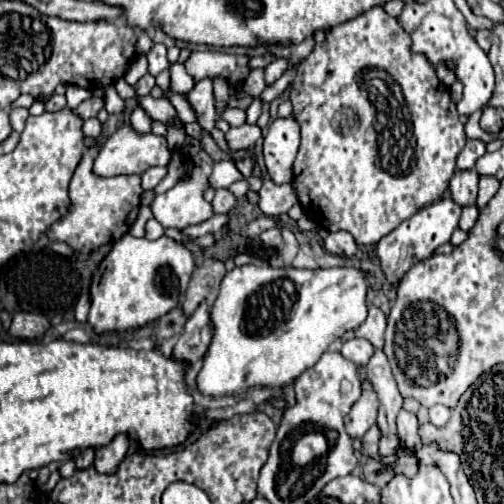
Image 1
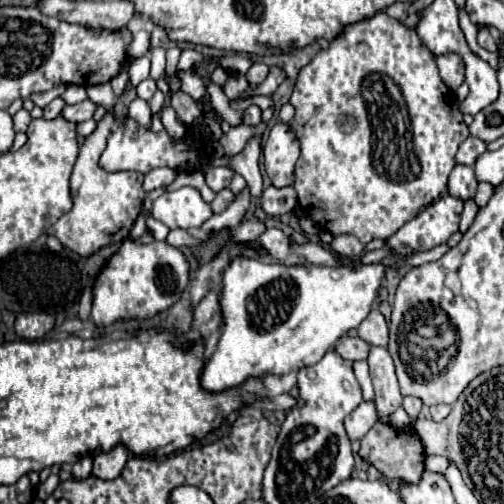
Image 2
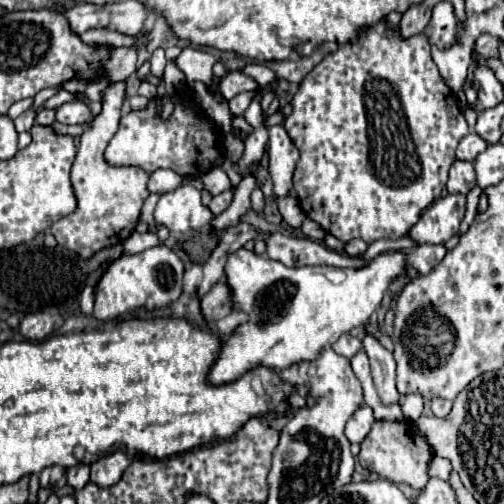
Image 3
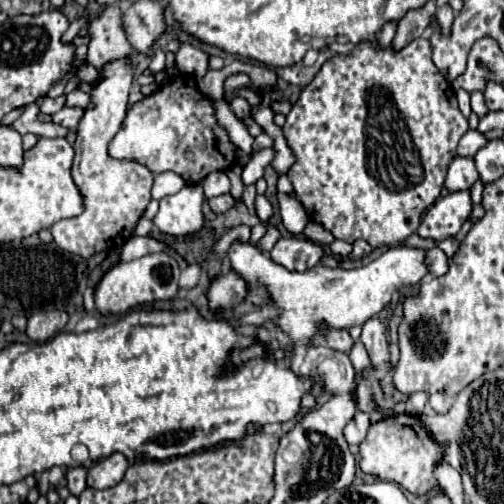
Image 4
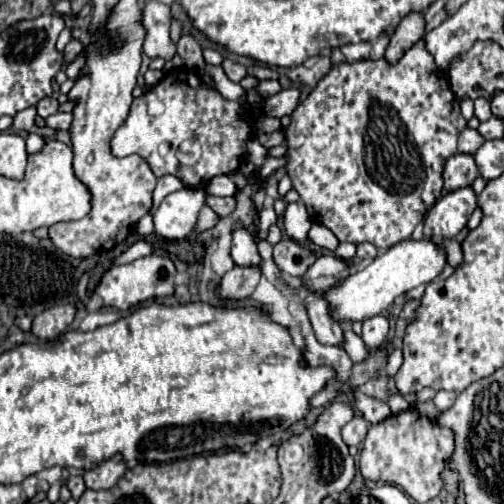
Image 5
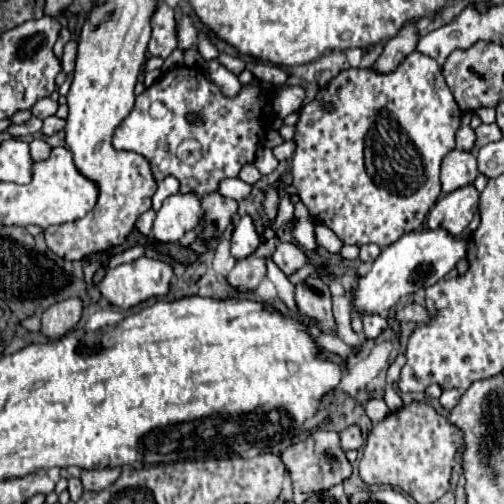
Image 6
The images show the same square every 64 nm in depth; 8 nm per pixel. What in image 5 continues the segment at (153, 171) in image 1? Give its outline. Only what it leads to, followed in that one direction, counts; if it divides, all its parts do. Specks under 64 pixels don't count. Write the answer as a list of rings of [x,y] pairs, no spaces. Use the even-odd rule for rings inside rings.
[[[162,176],[162,178],[158,178],[158,184],[156,184],[156,188],[154,188],[154,204],[158,206],[168,194],[172,194],[172,192],[176,192],[176,190],[180,190],[180,188],[184,188],[184,184],[176,178],[176,176]]]

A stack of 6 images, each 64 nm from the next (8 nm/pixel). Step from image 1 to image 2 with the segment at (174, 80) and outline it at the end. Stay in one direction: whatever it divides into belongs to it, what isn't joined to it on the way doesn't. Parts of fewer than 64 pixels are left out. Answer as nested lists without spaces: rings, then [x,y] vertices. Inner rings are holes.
[[[176,70],[176,76],[180,78],[180,90],[190,94],[194,100],[200,100],[206,94],[206,90],[202,86],[202,78],[198,78],[194,72]]]

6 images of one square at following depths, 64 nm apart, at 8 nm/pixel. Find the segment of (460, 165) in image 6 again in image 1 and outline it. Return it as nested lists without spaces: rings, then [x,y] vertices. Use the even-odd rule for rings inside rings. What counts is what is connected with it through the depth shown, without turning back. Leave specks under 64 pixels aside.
[[[458,170],[454,178],[450,180],[450,192],[452,200],[460,204],[462,208],[476,204],[476,192],[478,192],[478,178],[470,170]]]

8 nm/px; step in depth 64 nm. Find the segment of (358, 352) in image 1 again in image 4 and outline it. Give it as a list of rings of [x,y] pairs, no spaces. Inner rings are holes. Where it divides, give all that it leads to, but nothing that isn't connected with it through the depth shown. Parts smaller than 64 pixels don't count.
[[[328,330],[324,332],[324,340],[332,350],[350,354],[352,346],[354,346],[354,338],[348,334],[348,330]]]

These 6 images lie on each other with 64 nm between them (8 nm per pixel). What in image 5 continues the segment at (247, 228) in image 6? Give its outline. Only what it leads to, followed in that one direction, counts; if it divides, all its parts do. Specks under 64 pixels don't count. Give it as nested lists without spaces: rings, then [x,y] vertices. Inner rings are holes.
[[[238,228],[232,236],[232,260],[236,266],[248,268],[248,266],[262,266],[262,258],[258,254],[256,242],[246,228]]]

